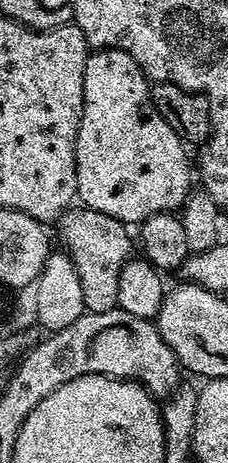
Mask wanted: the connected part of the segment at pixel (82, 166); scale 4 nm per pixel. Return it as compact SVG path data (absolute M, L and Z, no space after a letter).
M96 49L87 56L86 66L84 67L84 103L82 104L82 118L78 128L78 138L76 139L77 200L87 209L94 209L104 215L112 215L112 219L123 223L131 223L130 221L141 223L157 213L181 210L186 203L187 197L192 192L192 186L190 186L192 161L191 158L190 161L186 158L185 147L187 148L187 146L184 144L183 138L178 136L178 132L162 118L160 111L156 111L156 107L150 98L150 87L151 82L148 80L146 72L136 63L136 59L132 59L132 55L128 55L124 51L119 49Z

